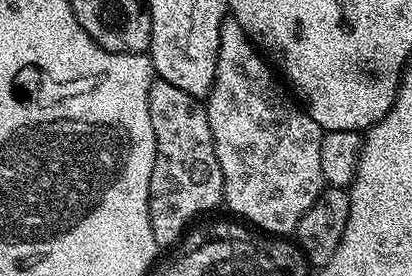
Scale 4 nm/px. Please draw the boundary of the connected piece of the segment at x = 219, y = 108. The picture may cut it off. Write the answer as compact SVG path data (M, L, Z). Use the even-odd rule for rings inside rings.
M227 16L219 32L219 60L215 64L215 80L204 108L211 124L215 156L219 160L219 168L225 181L224 205L229 205L235 212L233 214L250 227L258 231L266 230L266 235L289 236L296 231L307 208L315 204L315 200L327 186L320 159L323 131L319 124L315 124L315 120L311 120L304 108L292 97L289 99L285 95L286 87L277 83L272 68L274 69L253 45L247 32L243 32L239 20Z

